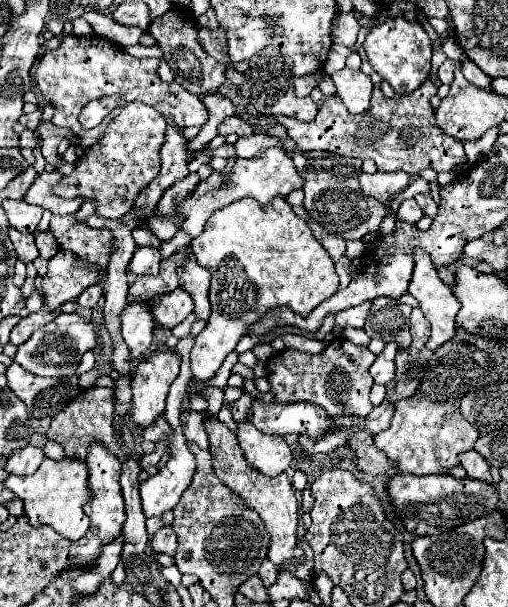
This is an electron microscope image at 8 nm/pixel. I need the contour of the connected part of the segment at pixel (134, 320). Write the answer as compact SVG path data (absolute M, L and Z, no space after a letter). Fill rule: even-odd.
M144 302L128 304L120 314L120 334L130 348L130 360L146 354L154 338L154 318Z

